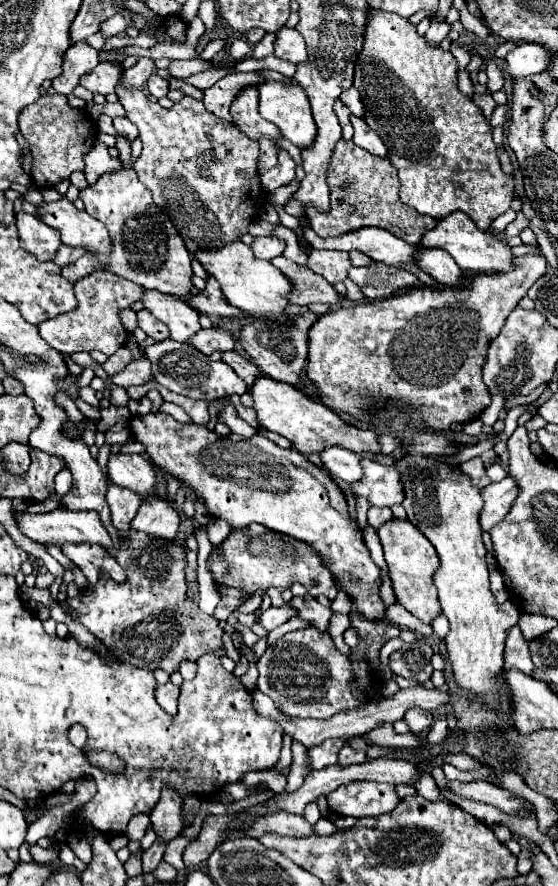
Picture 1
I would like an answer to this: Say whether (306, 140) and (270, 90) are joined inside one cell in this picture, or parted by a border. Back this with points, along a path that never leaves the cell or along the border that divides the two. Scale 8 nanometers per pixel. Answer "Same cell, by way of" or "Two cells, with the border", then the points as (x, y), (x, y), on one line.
Same cell, by way of (294, 135), (288, 97)

